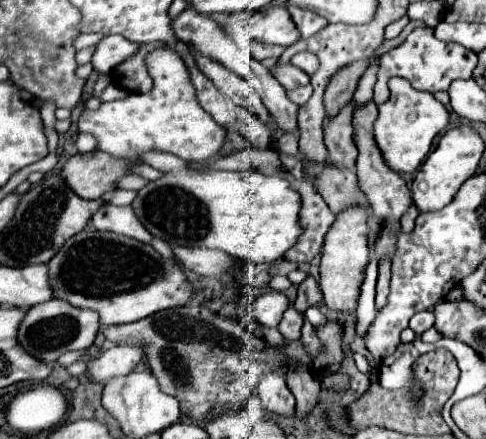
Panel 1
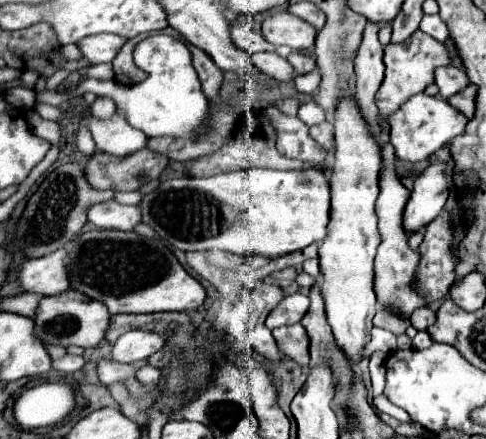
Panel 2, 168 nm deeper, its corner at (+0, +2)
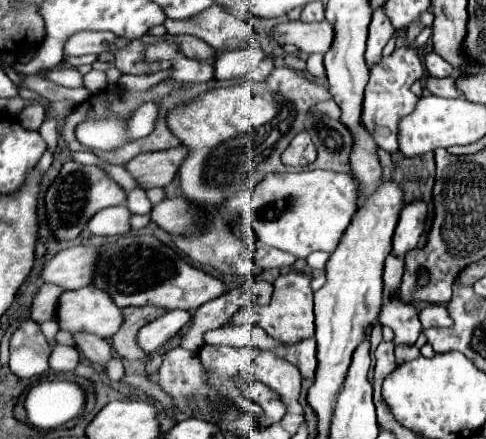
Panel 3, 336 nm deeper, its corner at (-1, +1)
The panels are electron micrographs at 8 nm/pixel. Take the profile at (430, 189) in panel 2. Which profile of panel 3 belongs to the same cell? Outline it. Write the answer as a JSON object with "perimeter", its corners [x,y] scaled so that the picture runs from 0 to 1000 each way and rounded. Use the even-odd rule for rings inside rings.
{"perimeter":[[[852,456],[848,465],[831,469],[807,538],[811,583],[831,583],[848,565],[856,565],[864,533],[872,528],[872,506],[877,506],[877,465],[868,456]]]}

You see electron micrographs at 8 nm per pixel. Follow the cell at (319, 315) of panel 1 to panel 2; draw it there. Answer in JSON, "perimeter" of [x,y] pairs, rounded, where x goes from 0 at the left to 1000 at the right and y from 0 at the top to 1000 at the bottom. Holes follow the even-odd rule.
{"perimeter":[[[788,895],[767,904],[767,923],[772,923],[784,941],[800,941],[805,950],[813,950],[813,954],[821,954],[821,959],[846,959],[846,954],[842,954],[842,945],[837,945],[829,932],[813,927],[809,918],[800,918],[800,909],[796,909]]]}

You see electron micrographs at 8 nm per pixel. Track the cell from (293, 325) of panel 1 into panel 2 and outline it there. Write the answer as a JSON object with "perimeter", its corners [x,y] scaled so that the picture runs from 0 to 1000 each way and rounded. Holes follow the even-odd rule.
{"perimeter":[[[619,736],[570,745],[566,772],[570,772],[570,790],[578,795],[578,804],[586,813],[632,836],[632,827],[636,827],[636,768],[632,768],[632,754],[623,749]]]}

